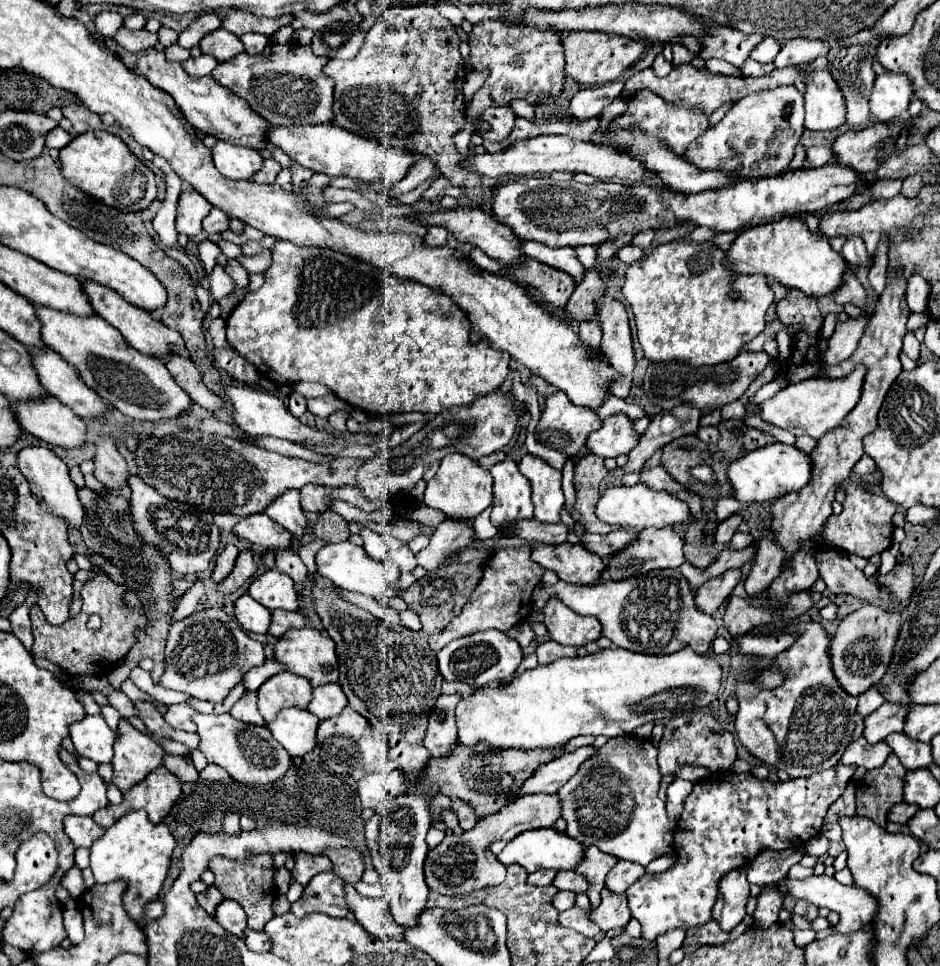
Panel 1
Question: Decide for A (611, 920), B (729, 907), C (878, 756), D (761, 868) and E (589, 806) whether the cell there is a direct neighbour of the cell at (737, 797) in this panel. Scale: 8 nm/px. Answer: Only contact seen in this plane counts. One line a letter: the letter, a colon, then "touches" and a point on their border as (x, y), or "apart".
A: touches (628, 905)
B: touches (718, 888)
C: touches (848, 764)
D: touches (772, 849)
E: touches (672, 837)

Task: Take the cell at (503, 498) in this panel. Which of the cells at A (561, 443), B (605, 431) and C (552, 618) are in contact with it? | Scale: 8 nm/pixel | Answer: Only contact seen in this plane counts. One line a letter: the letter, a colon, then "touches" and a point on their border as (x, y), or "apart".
A: apart
B: apart
C: apart

